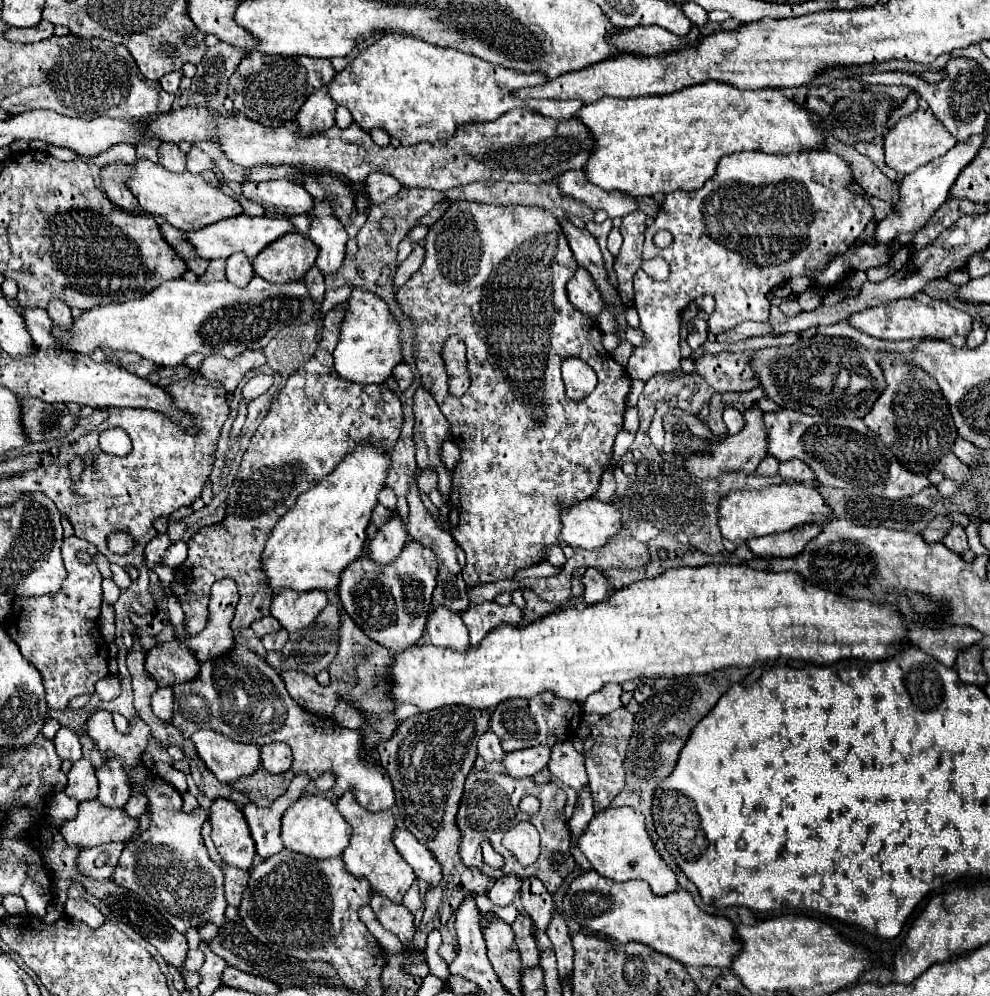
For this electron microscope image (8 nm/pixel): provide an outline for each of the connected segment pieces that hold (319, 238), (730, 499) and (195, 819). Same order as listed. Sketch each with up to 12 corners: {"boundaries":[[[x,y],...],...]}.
{"boundaries":[[[315,202],[309,238],[315,266],[335,274],[349,236],[331,202]],[[813,484],[735,490],[719,502],[731,542],[825,524]],[[87,720],[103,760],[121,758],[151,824],[111,880],[179,932],[223,926],[221,868],[201,838],[203,808],[143,766],[149,726]]]}

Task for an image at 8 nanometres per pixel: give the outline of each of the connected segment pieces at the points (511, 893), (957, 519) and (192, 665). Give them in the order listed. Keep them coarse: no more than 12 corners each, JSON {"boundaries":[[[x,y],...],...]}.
{"boundaries":[[[503,876],[487,892],[495,906],[509,906],[521,888],[515,876]],[[959,513],[935,516],[921,536],[927,542],[939,542],[951,526],[966,528],[971,520]],[[181,644],[149,650],[145,670],[159,686],[195,680],[199,662]]]}

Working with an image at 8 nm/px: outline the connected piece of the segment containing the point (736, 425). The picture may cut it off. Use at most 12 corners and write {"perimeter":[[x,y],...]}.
{"perimeter":[[725,408],[723,422],[729,434],[745,426],[743,414],[735,408]]}

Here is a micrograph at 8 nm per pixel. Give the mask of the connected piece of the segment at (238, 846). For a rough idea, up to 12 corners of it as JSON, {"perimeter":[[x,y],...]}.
{"perimeter":[[229,800],[209,810],[211,840],[229,866],[249,870],[255,844]]}

